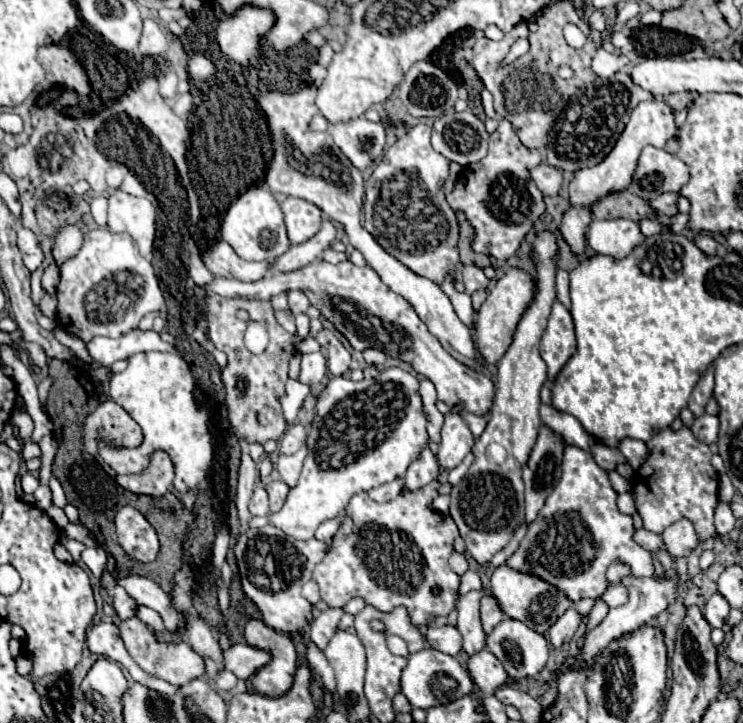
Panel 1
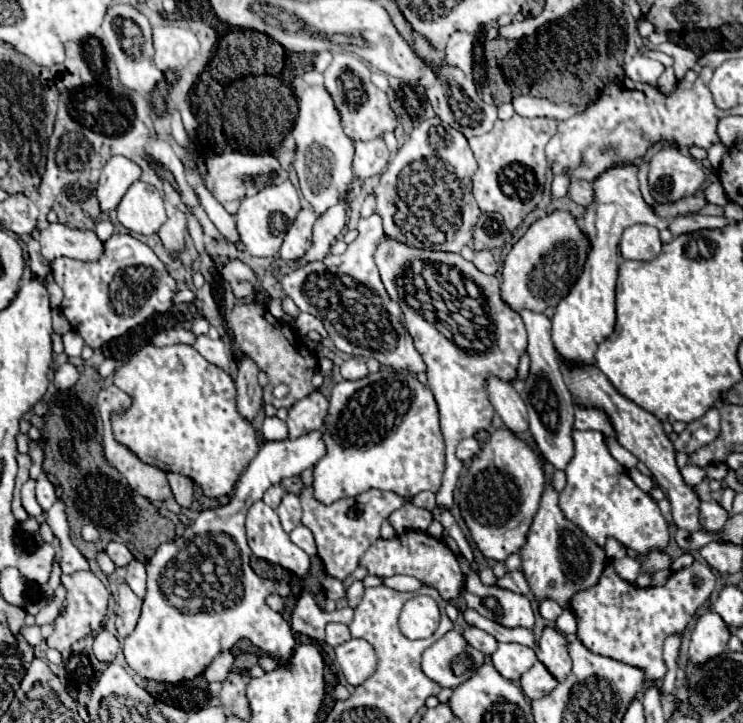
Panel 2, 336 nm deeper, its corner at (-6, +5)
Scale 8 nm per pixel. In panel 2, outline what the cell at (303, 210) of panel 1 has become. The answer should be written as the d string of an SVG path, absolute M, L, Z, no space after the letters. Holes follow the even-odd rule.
M303 209L291 229L285 235L285 241L281 245L281 259L283 261L297 261L301 259L309 245L311 245L311 229L315 223L315 213L311 209Z

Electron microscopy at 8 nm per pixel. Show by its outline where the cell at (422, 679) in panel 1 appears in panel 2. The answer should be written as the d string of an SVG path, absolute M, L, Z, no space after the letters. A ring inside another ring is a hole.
M459 631L445 633L423 653L423 673L441 687L457 687L481 665L485 655L473 649Z

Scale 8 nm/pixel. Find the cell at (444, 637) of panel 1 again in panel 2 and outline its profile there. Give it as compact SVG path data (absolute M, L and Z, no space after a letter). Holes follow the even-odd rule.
M477 627L465 629L463 637L469 641L469 645L473 645L475 649L481 649L485 655L493 655L497 649L497 639L493 635L489 635L487 631L481 631Z

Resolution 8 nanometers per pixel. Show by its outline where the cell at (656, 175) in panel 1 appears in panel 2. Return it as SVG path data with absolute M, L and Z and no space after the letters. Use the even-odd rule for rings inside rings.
M661 149L649 161L649 189L657 203L675 203L687 195L693 195L705 183L705 171L699 161L685 157L677 149Z

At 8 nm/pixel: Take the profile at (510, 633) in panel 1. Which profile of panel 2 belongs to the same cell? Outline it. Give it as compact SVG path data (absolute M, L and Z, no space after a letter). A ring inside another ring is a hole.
M469 571L461 597L465 605L487 619L493 619L505 627L527 627L533 629L535 615L531 601L525 595L501 589L497 585L483 585L479 573Z

